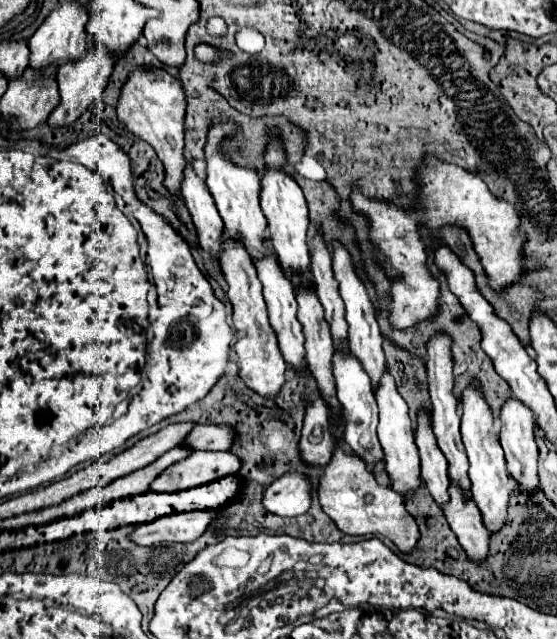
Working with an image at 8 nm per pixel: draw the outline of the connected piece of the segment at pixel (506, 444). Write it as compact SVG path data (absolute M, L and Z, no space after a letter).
M509 397L503 405L501 405L501 447L505 451L505 459L507 459L507 471L509 475L519 481L523 485L525 493L533 493L539 485L539 477L537 477L537 443L533 437L533 427L535 427L535 419L531 415L531 409L521 403L515 397Z

